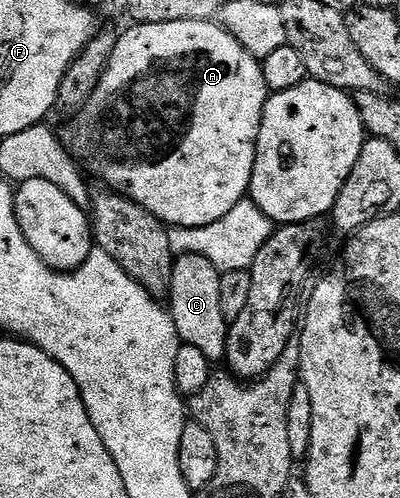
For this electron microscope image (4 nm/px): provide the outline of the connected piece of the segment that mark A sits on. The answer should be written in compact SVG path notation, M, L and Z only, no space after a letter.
M198 19L197 21L169 21L168 23L141 23L128 26L127 32L119 35L113 55L109 57L103 75L93 93L85 100L87 108L83 111L83 119L75 119L64 131L61 131L62 144L72 159L88 176L96 175L104 188L131 199L144 207L153 217L157 217L164 225L171 227L200 227L209 225L233 205L237 205L248 194L255 160L255 143L259 140L259 126L263 120L263 110L269 98L269 92L263 76L263 65L254 59L243 46L233 38L218 22Z

